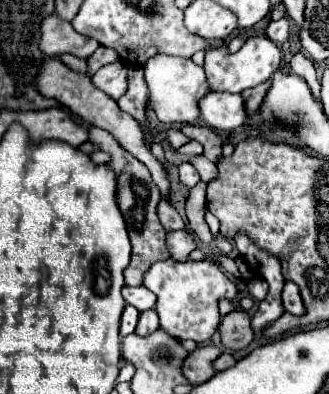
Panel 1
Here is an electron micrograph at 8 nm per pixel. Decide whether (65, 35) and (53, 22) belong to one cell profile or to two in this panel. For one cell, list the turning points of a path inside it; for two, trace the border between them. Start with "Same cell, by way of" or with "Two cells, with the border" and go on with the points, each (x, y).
Same cell, by way of (58, 30)

